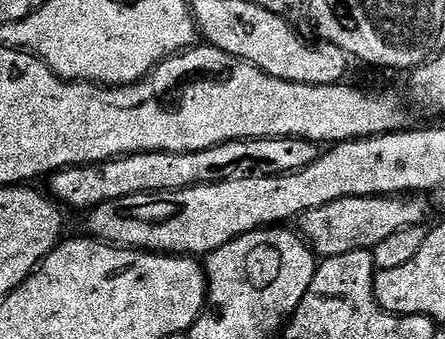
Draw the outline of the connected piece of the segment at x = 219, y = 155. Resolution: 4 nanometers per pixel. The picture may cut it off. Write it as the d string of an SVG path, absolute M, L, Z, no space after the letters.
M261 137L255 141L228 141L225 145L215 145L206 151L193 153L129 153L127 157L115 157L113 161L102 161L98 165L75 165L73 169L62 169L59 173L51 174L50 193L61 206L69 205L72 209L91 211L107 201L117 201L139 193L162 193L173 189L189 189L195 185L213 185L219 181L297 173L310 167L310 163L314 163L317 156L317 142L301 137Z

